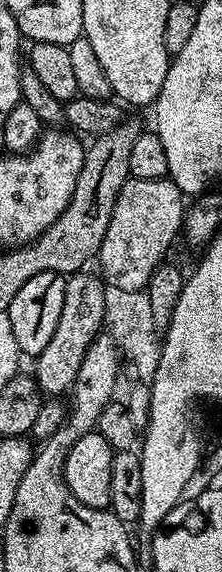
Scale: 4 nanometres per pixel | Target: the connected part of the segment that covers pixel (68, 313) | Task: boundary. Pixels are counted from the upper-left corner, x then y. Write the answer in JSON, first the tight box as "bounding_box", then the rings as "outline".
{"bounding_box":[35,271,106,395],"outline":[[[78,271],[65,282],[63,312],[59,314],[55,335],[51,335],[51,343],[47,343],[47,347],[43,347],[43,351],[35,357],[35,380],[42,394],[61,395],[57,393],[68,394],[72,390],[73,380],[77,378],[83,355],[102,330],[106,286],[102,278],[97,277],[92,277],[89,271]]]}

